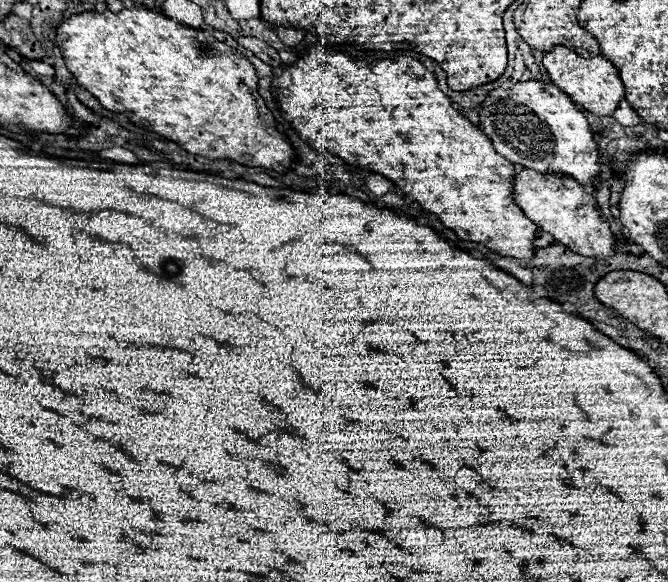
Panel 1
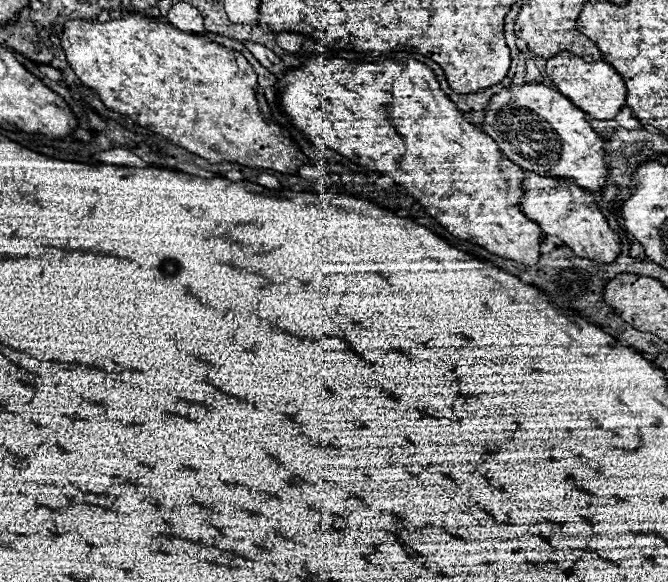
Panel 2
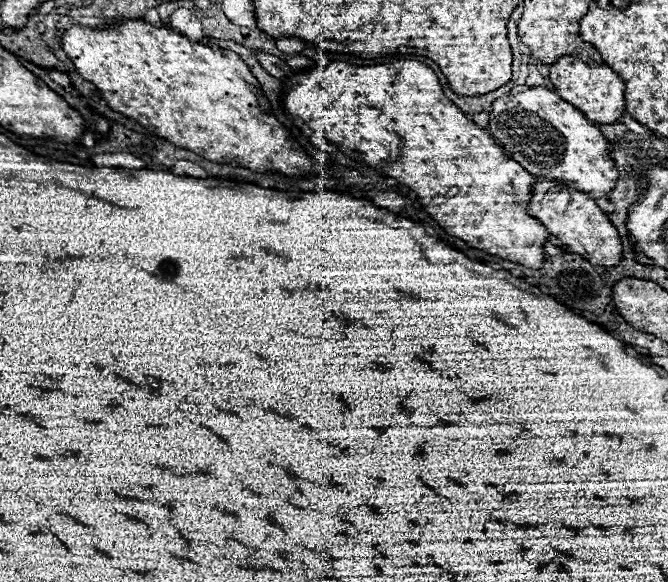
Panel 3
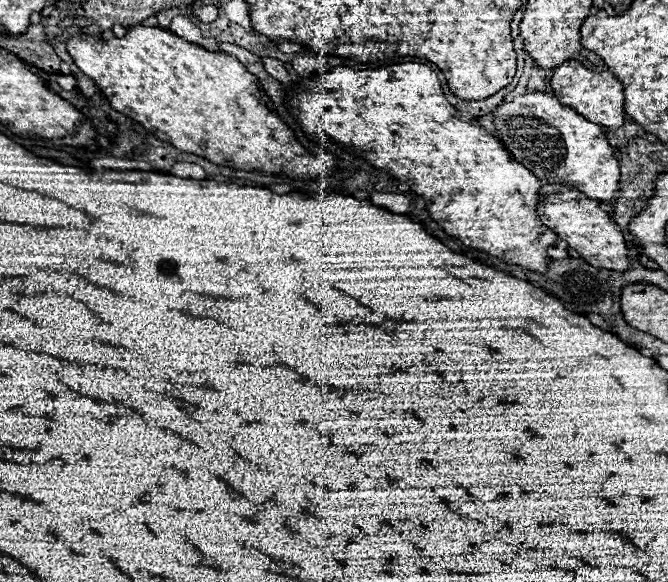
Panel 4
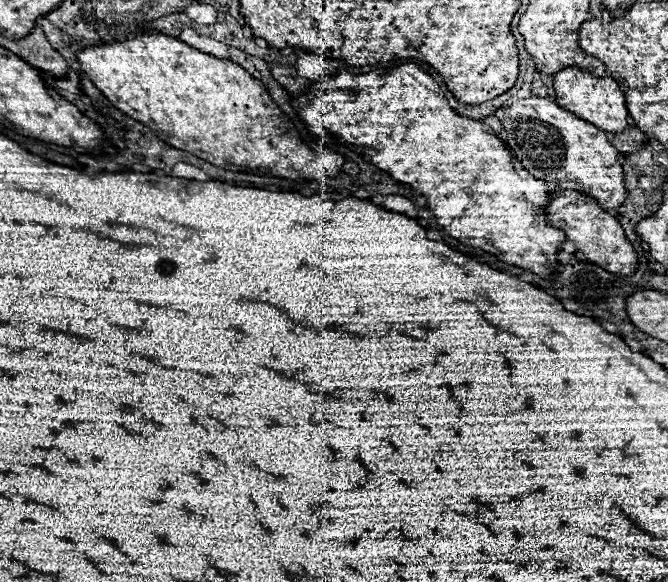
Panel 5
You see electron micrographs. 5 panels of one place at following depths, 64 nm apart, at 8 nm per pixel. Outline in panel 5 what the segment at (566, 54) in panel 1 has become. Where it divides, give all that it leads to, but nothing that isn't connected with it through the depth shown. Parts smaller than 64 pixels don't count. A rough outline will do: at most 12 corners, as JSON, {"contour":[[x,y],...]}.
{"contour":[[578,66],[554,74],[556,102],[616,134],[628,126],[622,88]]}

